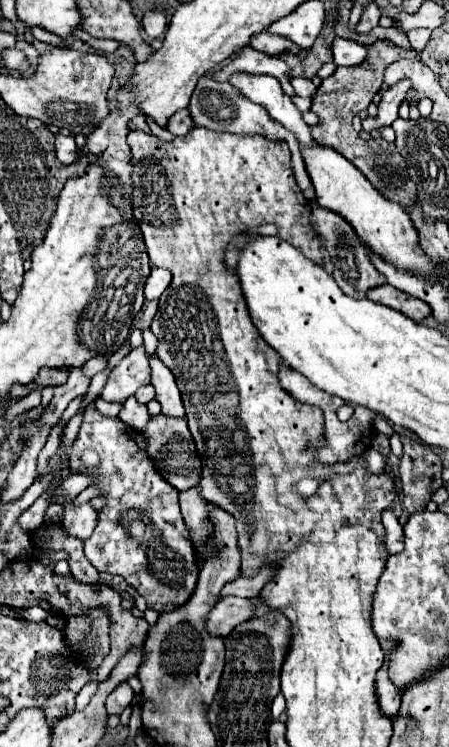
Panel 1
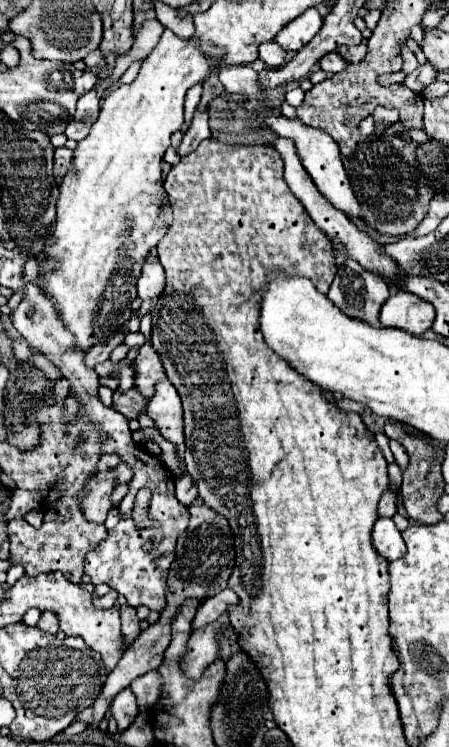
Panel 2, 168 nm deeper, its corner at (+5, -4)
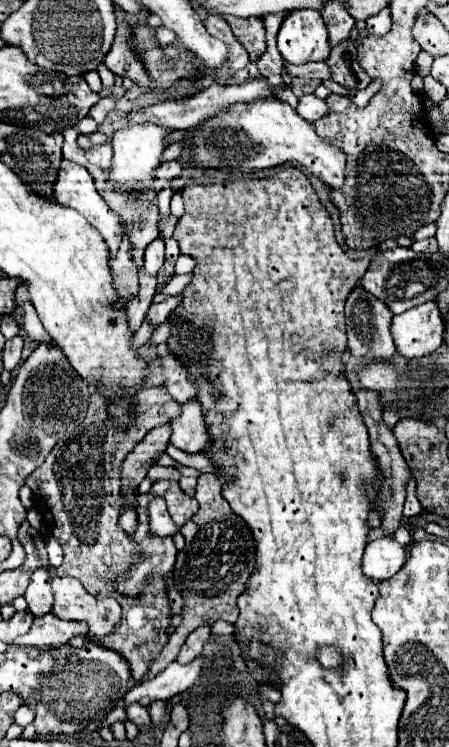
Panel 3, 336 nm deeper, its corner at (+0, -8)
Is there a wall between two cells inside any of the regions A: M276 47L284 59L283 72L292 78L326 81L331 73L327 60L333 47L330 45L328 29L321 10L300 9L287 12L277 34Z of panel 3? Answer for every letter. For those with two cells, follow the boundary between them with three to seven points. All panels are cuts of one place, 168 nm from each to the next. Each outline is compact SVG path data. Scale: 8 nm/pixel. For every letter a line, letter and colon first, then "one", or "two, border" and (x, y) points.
A: two, border (285, 62), (294, 64), (311, 61), (326, 62)

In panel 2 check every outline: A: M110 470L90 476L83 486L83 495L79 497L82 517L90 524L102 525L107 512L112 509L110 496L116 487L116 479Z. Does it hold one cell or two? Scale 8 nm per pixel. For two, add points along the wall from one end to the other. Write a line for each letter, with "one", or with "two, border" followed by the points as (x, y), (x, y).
A: one

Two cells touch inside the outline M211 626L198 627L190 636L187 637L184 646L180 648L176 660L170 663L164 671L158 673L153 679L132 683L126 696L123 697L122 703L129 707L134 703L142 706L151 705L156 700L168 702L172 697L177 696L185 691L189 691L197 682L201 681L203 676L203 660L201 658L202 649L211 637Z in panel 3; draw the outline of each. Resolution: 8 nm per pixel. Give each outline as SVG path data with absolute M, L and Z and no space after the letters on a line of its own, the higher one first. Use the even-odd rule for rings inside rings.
M211 626L198 627L190 636L187 637L184 646L180 648L176 662L181 665L192 663L202 654L202 649L211 637Z
M201 656L192 663L181 665L176 660L153 679L132 683L122 703L129 707L134 703L142 706L151 705L156 700L168 702L172 697L189 691L203 676Z

